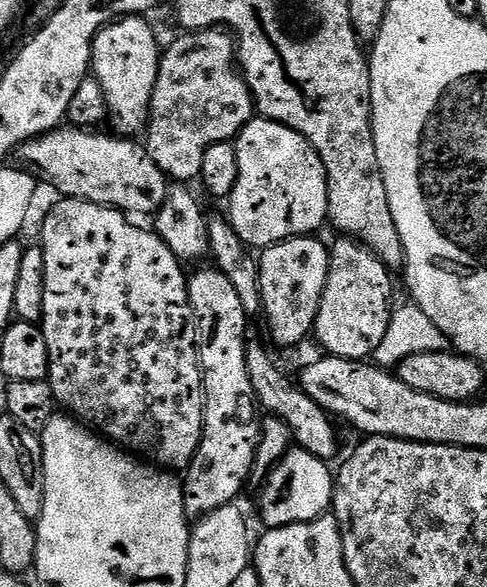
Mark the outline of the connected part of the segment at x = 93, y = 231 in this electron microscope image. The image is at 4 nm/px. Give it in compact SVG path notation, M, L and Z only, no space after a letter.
M77 199L59 200L59 205L50 209L50 214L42 221L42 242L44 255L44 315L41 327L48 343L50 356L50 376L48 378L55 402L62 405L67 414L97 431L103 438L117 443L123 450L141 455L147 462L170 471L182 471L189 466L191 459L202 442L202 424L206 418L206 399L202 392L202 362L198 360L198 319L190 302L188 273L183 262L160 239L153 228L133 225L131 218L120 209L110 209L107 205L97 205L91 201Z

